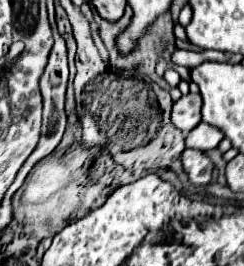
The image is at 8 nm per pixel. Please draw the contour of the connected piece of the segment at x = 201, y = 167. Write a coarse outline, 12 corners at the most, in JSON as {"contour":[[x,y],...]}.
{"contour":[[185,149],[183,169],[191,183],[211,181],[213,163],[199,149]]}

